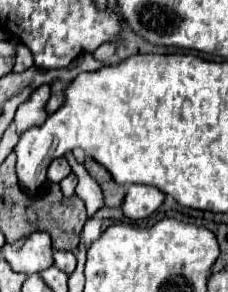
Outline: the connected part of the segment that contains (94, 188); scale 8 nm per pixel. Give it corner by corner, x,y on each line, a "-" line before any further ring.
71,153
65,155
73,167
73,173
79,177
79,183
77,183
77,189
75,193
79,193
79,197
85,201
87,205
87,215
91,217
97,209
103,207
103,193
101,193
101,187
91,179
91,175
87,173
87,169
75,161
75,157

